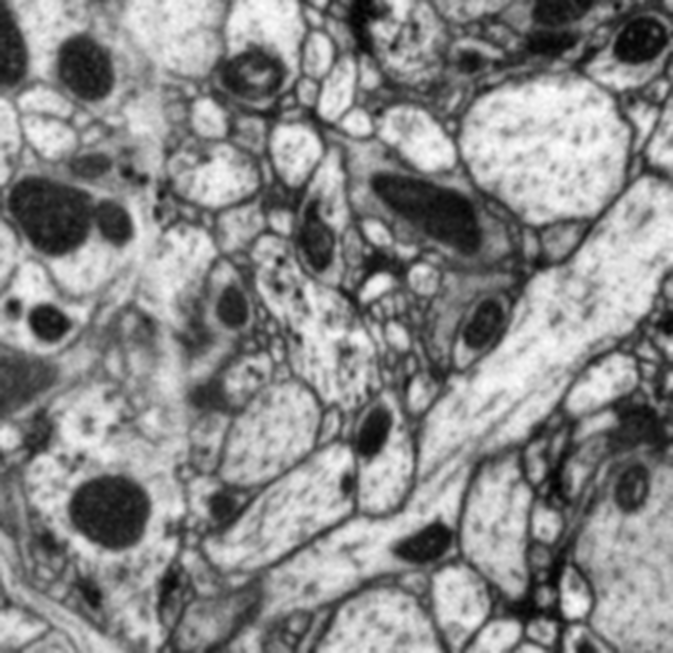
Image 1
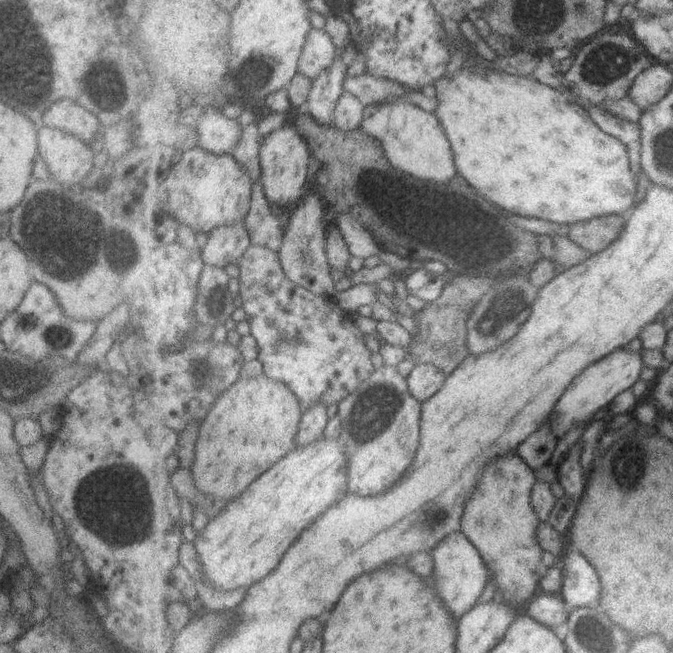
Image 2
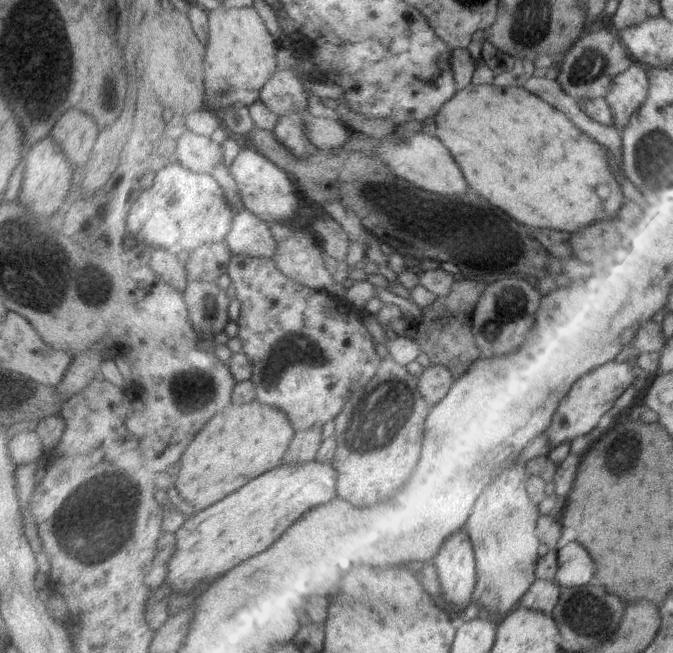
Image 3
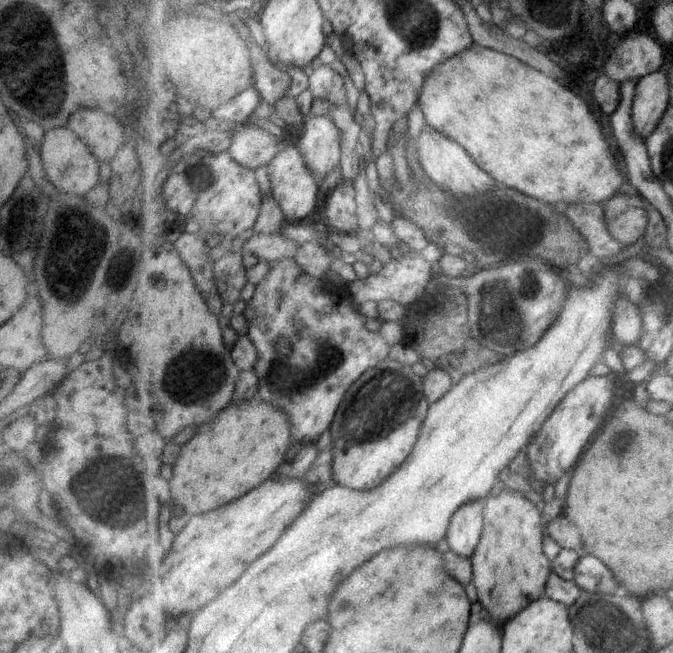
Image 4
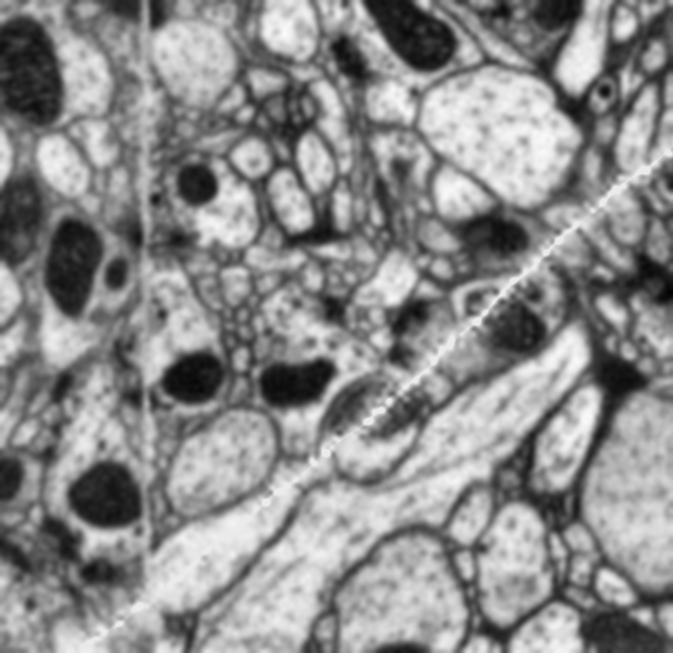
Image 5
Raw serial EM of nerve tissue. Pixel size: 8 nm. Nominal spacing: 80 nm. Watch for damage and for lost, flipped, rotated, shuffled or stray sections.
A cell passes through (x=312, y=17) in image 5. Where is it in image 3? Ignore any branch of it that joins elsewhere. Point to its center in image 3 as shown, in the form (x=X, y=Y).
(x=239, y=53)

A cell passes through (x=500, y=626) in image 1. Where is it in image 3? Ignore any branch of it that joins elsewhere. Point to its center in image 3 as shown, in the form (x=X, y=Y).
(x=473, y=644)

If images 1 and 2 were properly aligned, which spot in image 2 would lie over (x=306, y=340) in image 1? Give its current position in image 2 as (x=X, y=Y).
(x=281, y=338)

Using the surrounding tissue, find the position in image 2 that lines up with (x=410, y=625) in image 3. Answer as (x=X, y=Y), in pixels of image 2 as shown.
(x=412, y=611)

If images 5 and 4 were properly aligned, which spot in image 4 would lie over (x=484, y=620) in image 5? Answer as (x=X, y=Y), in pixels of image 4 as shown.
(x=483, y=619)

